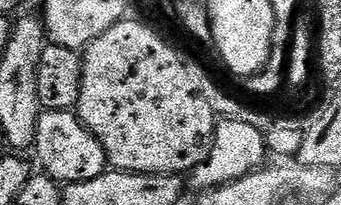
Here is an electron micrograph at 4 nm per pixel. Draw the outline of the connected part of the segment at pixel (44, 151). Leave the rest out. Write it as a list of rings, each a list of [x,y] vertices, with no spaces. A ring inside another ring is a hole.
[[[41,110],[38,117],[34,154],[36,154],[37,161],[40,162],[39,170],[61,185],[94,181],[94,177],[109,170],[108,158],[98,137],[94,137],[94,133],[85,129],[75,110]]]

